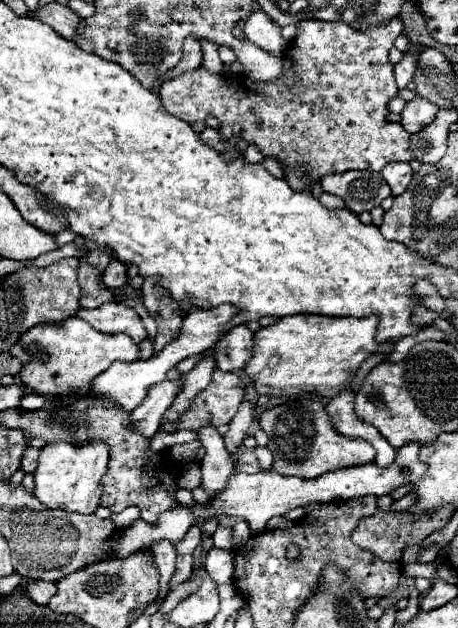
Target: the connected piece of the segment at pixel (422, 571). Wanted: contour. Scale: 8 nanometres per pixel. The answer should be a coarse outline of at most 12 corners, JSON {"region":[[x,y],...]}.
{"region":[[409,564],[403,570],[405,576],[433,578],[435,564]]}

